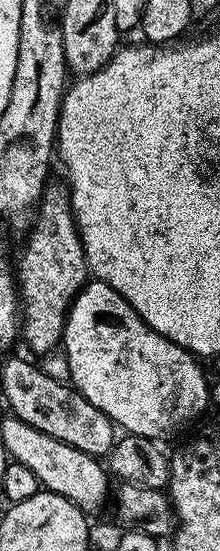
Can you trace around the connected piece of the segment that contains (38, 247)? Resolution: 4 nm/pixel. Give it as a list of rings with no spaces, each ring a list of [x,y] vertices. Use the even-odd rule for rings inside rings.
[[[51,184],[44,189],[43,197],[39,199],[37,213],[33,218],[33,225],[27,236],[27,243],[24,244],[19,258],[17,254],[17,289],[21,299],[21,338],[22,341],[27,341],[27,346],[33,353],[46,356],[62,343],[67,313],[71,311],[75,295],[89,281],[83,240],[79,236],[79,227],[75,224],[75,213],[71,210],[71,192],[66,185]]]

